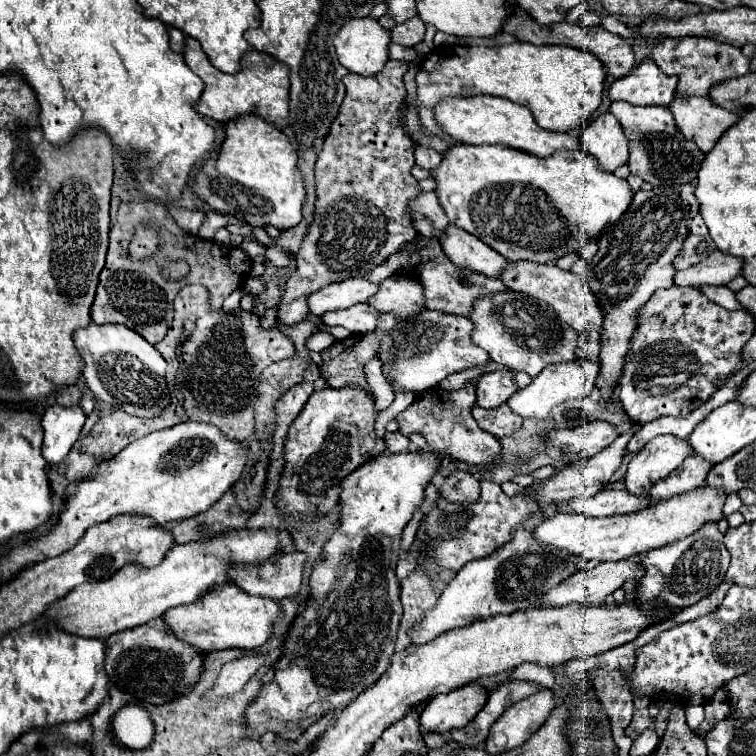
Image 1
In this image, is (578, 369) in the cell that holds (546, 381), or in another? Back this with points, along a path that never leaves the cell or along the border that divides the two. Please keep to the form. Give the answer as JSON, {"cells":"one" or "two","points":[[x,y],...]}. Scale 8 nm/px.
{"cells":"one","points":[[562,374]]}

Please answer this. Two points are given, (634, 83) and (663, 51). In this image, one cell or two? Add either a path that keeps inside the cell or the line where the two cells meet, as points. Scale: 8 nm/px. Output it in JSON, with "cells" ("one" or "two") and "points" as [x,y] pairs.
{"cells":"two","points":[[650,58],[661,69],[662,73],[665,73],[667,76],[674,76],[676,79],[678,79],[677,87],[676,89],[674,89],[676,95]]}

